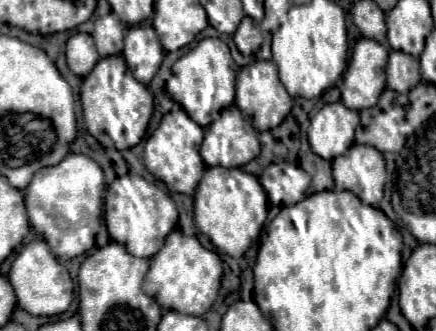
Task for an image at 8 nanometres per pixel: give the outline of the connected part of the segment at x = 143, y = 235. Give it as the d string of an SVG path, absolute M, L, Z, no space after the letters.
M125 174L115 178L105 194L105 226L109 236L125 244L133 256L151 258L159 252L165 236L177 226L177 208L169 192L154 181Z

